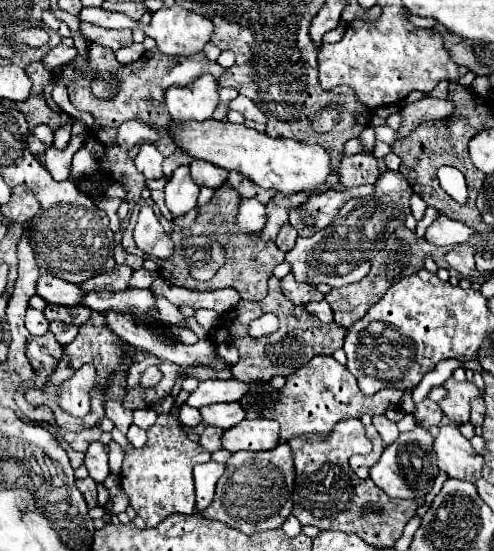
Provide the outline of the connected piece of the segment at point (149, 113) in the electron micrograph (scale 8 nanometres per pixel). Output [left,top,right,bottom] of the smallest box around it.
[68,43,224,147]

